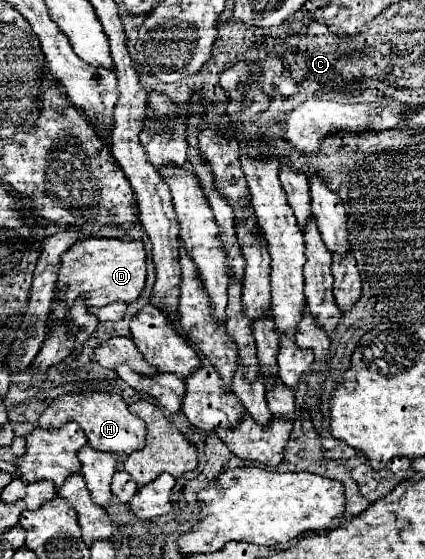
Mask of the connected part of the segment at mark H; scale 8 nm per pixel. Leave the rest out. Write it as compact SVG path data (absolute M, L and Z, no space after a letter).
M77 392L77 394L63 394L55 398L47 410L39 418L39 426L63 426L65 422L77 422L83 432L89 438L89 444L101 452L111 452L111 454L131 454L137 452L145 446L145 422L137 416L133 416L127 410L127 404L123 398L115 392Z

